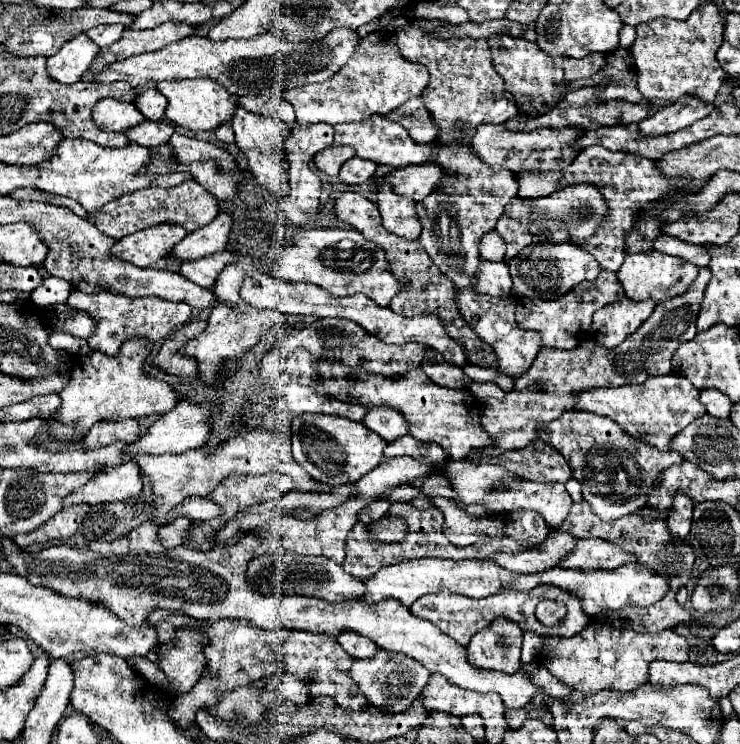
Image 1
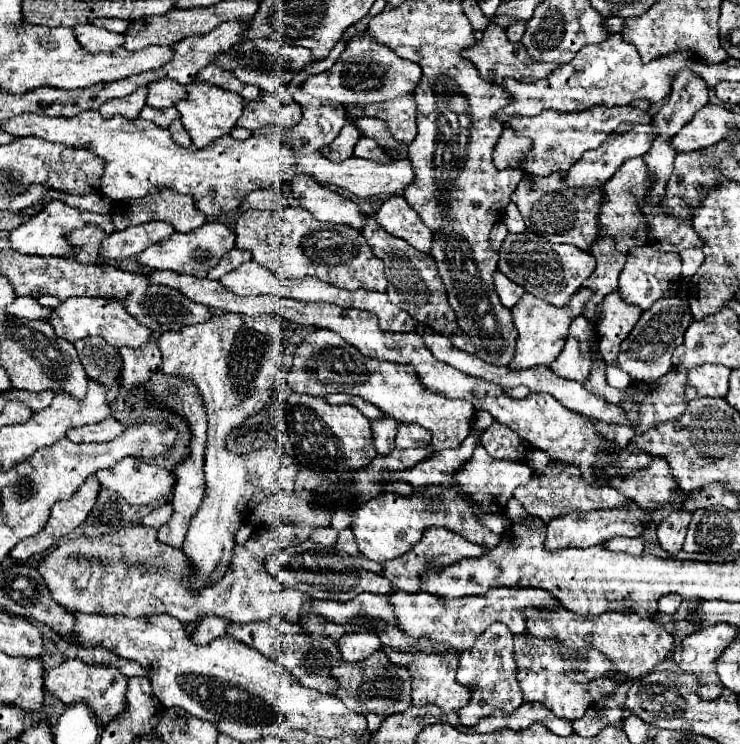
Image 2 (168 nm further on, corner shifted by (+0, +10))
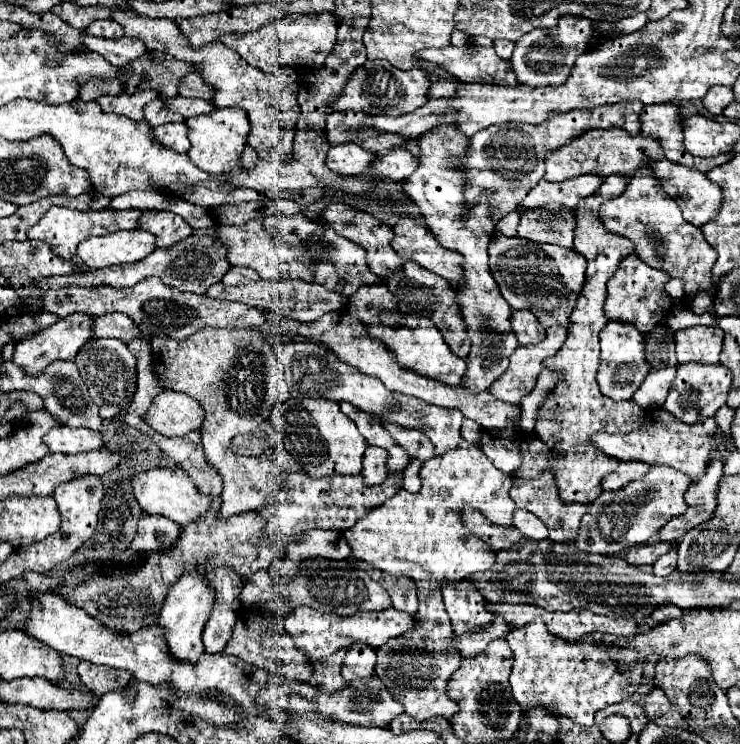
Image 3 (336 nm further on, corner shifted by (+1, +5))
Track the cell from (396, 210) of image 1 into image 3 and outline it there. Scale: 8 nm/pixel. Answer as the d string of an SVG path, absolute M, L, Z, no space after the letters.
M401 215L397 225L393 225L391 247L403 255L403 259L415 261L417 265L445 277L449 283L457 283L461 277L461 257L441 247L433 235L409 215Z

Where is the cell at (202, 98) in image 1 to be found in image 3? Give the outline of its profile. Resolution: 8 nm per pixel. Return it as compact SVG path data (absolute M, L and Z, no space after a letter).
M215 107L215 111L207 113L207 115L197 115L185 121L189 127L189 141L191 141L191 149L189 149L189 159L207 173L227 173L231 169L235 169L239 165L239 155L245 147L245 139L249 135L249 119L245 115L245 111L241 109L231 109L231 107Z

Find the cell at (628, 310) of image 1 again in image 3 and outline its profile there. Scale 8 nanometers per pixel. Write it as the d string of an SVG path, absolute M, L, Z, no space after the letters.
M609 321L607 327L599 335L601 339L601 367L597 373L597 383L603 395L623 401L631 399L639 383L645 379L649 373L649 365L645 363L645 353L643 353L643 335L637 331L633 323L623 323L623 321Z

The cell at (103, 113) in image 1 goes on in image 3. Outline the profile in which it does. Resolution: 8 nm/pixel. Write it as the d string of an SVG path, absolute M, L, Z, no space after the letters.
M139 91L139 93L133 93L133 95L115 95L115 97L101 97L97 103L101 105L101 109L105 113L119 113L119 115L125 115L133 121L141 121L143 119L143 107L157 99L159 93L157 91Z

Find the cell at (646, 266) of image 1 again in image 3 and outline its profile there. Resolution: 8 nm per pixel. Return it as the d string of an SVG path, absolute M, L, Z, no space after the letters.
M635 253L625 257L619 269L615 271L615 275L607 283L607 303L605 303L607 319L635 323L641 333L651 331L673 309L673 299L665 291L665 283L669 279L671 279L669 273L661 269L653 269L647 263L641 263L641 259L637 259Z

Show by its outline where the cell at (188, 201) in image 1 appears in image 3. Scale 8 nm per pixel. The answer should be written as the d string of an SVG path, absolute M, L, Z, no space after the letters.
M145 211L137 227L153 233L157 237L157 247L171 247L193 233L191 225L173 211Z

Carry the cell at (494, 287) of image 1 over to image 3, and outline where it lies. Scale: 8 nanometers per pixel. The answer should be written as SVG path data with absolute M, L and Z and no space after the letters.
M515 309L511 313L511 327L521 345L539 343L541 339L545 339L545 329L529 309L521 309L521 311Z

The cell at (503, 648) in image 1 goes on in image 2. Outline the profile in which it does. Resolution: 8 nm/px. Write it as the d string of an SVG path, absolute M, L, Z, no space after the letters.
M494 622L476 640L476 644L470 650L462 652L460 662L458 662L456 680L458 684L468 686L472 690L472 698L468 704L472 708L458 710L460 722L464 726L476 726L482 718L492 716L496 710L514 712L522 704L522 690L516 680L516 664L514 664L514 654L512 654L512 638L514 634L508 630L506 624Z

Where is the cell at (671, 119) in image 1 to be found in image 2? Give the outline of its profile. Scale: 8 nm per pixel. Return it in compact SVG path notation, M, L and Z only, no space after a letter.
M622 124L618 128L618 132L610 134L608 140L598 148L598 150L588 150L574 166L570 166L570 170L566 170L566 176L564 176L564 184L570 186L570 188L594 188L594 186L602 186L606 180L612 178L612 174L618 170L618 166L626 160L626 158L632 158L632 156L642 156L650 142L652 142L652 136L650 136L650 130L654 128L654 124Z

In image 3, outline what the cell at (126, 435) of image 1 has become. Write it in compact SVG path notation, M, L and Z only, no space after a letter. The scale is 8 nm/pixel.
M55 427L45 435L49 453L83 453L103 447L103 435L93 429Z

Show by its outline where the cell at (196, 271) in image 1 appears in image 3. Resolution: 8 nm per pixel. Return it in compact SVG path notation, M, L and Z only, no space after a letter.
M231 267L225 275L223 275L223 283L225 285L241 285L241 283L251 283L257 281L259 275L249 269L249 267Z

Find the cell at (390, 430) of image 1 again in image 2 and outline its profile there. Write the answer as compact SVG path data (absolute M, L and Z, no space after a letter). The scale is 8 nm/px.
M388 416L372 422L372 438L374 438L374 448L378 454L382 454L382 456L390 454L390 450L394 448L396 428L398 428L398 422Z

